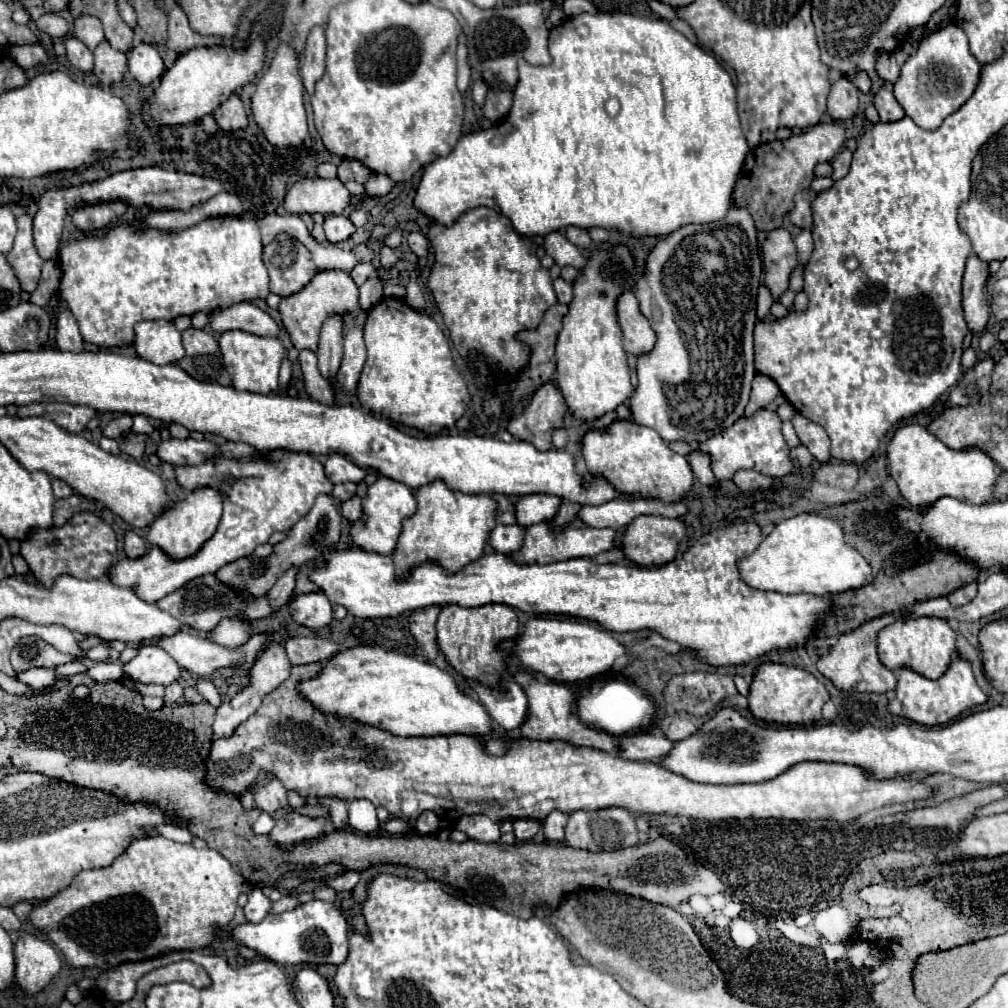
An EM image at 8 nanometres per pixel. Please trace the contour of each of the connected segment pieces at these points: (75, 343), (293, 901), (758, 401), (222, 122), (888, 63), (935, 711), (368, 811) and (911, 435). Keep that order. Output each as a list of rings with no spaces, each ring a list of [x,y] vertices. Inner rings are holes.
[[[61,301],[57,307],[57,345],[61,351],[71,351],[71,353],[85,351],[85,343],[79,333],[79,327]]]
[[[289,895],[289,897],[283,897],[283,899],[275,901],[275,903],[273,903],[273,909],[271,909],[271,913],[281,913],[281,911],[291,911],[291,909],[297,909],[299,905],[301,905],[301,901],[299,901],[297,897]]]
[[[755,375],[755,379],[753,379],[753,391],[751,391],[751,401],[749,401],[749,405],[747,405],[747,409],[745,409],[745,415],[749,415],[749,413],[755,413],[757,409],[761,409],[761,407],[765,407],[769,401],[773,401],[777,395],[779,395],[781,391],[779,391],[779,387],[777,387],[777,383],[773,381],[773,379],[769,379],[769,377],[765,377],[765,375]]]
[[[235,93],[213,111],[213,117],[223,131],[239,131],[247,127],[247,115],[243,103]]]
[[[889,51],[879,53],[877,59],[875,59],[875,71],[877,71],[879,77],[883,77],[889,83],[897,81],[897,77],[899,77],[899,65],[895,63],[893,53],[889,53]]]
[[[955,657],[951,661],[947,673],[937,681],[925,679],[919,673],[913,673],[911,669],[899,669],[895,673],[897,673],[897,689],[895,689],[895,699],[889,701],[889,711],[899,717],[905,715],[907,719],[911,719],[919,725],[933,727],[933,725],[949,723],[955,717],[959,717],[963,711],[987,701],[987,695],[979,689],[977,681],[973,677],[971,665],[959,657]]]
[[[355,799],[351,803],[347,803],[349,825],[359,831],[359,833],[373,833],[379,831],[379,821],[375,815],[375,805],[367,799]]]
[[[905,425],[897,429],[887,445],[889,475],[897,481],[901,495],[917,509],[929,509],[941,497],[955,497],[971,505],[995,501],[995,487],[999,479],[997,463],[979,447],[961,451],[949,449],[933,433],[921,425]]]

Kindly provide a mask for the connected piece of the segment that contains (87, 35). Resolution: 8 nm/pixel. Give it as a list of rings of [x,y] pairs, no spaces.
[[[81,15],[81,17],[75,17],[75,21],[73,21],[73,33],[77,39],[81,39],[93,51],[99,45],[99,41],[103,39],[103,25],[97,17]]]

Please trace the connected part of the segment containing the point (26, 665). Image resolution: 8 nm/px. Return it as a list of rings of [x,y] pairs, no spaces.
[[[23,637],[11,653],[11,663],[15,671],[25,671],[33,667],[59,667],[75,661],[73,655],[61,653],[39,637]]]

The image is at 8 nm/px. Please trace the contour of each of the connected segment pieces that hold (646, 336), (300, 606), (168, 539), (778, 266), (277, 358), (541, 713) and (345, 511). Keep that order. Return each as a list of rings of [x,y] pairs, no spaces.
[[[631,291],[617,297],[615,315],[623,333],[623,349],[631,355],[647,353],[655,345],[655,333],[649,329],[649,321],[641,315],[639,303]]]
[[[321,591],[295,595],[295,599],[287,603],[287,609],[295,623],[311,629],[325,627],[333,619],[333,605]]]
[[[199,489],[187,495],[185,501],[175,503],[165,511],[161,517],[157,517],[147,533],[147,541],[151,545],[157,545],[165,555],[169,555],[175,561],[193,557],[217,531],[219,519],[221,519],[221,495],[215,489]]]
[[[773,229],[763,243],[765,285],[777,301],[789,287],[789,275],[797,265],[797,249],[787,229]]]
[[[227,331],[219,337],[219,347],[223,355],[223,365],[231,375],[233,387],[237,391],[269,395],[277,389],[277,375],[285,357],[285,349],[277,337],[259,337],[245,331]]]
[[[517,673],[515,681],[525,689],[525,693],[529,693],[529,721],[525,721],[525,725],[521,727],[521,735],[525,739],[539,739],[539,741],[567,741],[575,747],[591,747],[591,749],[601,749],[607,753],[617,753],[619,751],[619,741],[617,737],[587,727],[585,723],[581,723],[581,719],[571,711],[573,705],[573,691],[561,683],[539,683],[535,679],[531,679],[529,673]]]
[[[355,495],[347,501],[341,503],[341,515],[347,519],[347,521],[357,521],[357,517],[361,517],[361,499]]]

